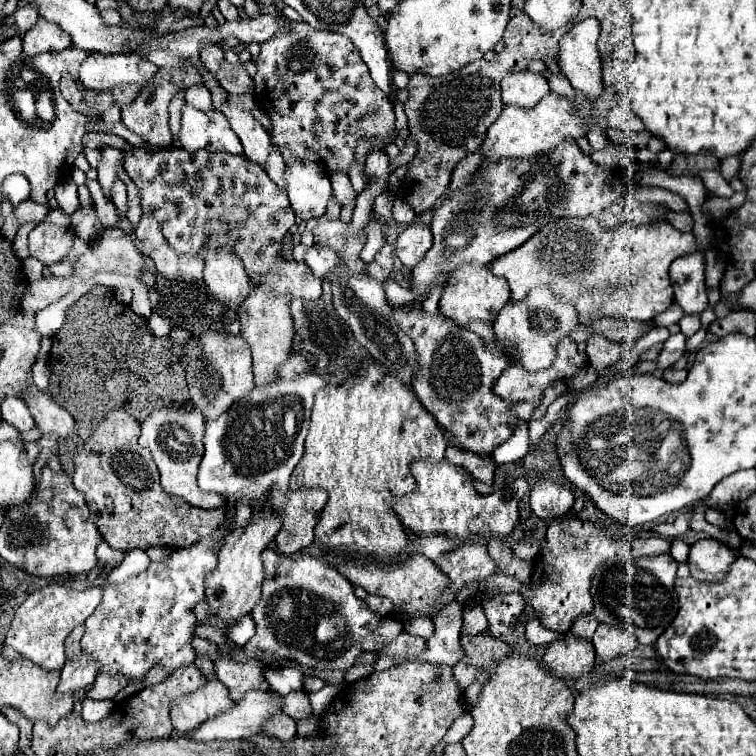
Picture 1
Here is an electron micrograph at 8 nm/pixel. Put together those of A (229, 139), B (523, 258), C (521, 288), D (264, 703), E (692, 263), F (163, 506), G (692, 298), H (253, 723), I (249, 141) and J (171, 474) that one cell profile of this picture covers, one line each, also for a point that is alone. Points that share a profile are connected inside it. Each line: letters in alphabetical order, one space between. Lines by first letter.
A
B C
D H
E G
F
I
J

